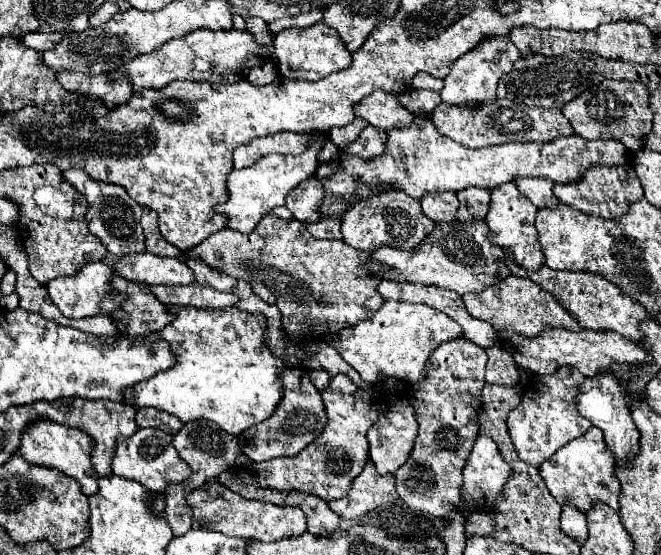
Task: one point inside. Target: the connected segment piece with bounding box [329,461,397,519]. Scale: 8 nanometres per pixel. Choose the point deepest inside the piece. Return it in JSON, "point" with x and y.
{"point":[370,490]}

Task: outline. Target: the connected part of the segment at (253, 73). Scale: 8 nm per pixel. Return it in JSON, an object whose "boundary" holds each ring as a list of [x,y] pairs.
{"boundary":[[[263,63],[259,67],[253,67],[247,75],[247,79],[253,83],[253,85],[269,85],[275,77],[279,75],[277,71],[277,63]]]}

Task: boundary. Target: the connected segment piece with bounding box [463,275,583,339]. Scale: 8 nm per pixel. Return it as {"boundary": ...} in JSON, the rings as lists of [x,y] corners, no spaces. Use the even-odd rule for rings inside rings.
{"boundary":[[[507,277],[501,281],[501,285],[491,285],[489,289],[483,289],[477,295],[463,295],[463,303],[467,307],[467,313],[475,319],[483,319],[493,325],[493,329],[499,331],[511,331],[521,337],[539,337],[543,331],[549,329],[569,329],[569,331],[583,331],[581,323],[569,315],[569,311],[547,291],[543,291],[537,283],[533,283],[529,277]]]}

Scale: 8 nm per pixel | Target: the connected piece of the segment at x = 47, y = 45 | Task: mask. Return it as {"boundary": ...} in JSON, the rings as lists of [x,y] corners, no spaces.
{"boundary":[[[27,33],[25,45],[37,51],[47,51],[47,49],[53,49],[57,43],[61,43],[63,37],[65,37],[63,33]]]}

